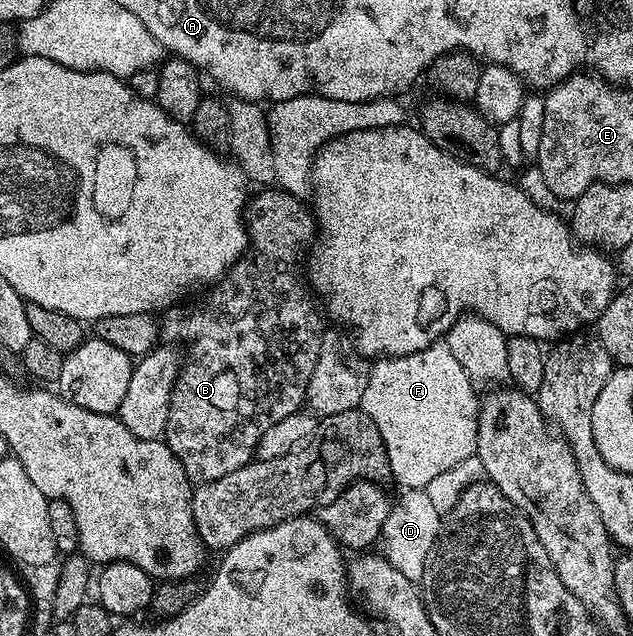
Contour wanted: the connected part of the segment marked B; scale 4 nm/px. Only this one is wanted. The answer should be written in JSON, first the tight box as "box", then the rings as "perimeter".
{"box":[161,189,325,485],"perimeter":[[[259,189],[256,191],[259,192],[256,195],[254,192],[248,198],[246,207],[243,208],[243,224],[247,226],[249,240],[243,256],[222,277],[210,284],[208,291],[211,292],[200,303],[191,303],[188,307],[183,307],[184,305],[172,306],[162,316],[164,319],[161,319],[162,338],[175,345],[184,343],[187,346],[185,362],[182,364],[179,376],[175,379],[175,388],[171,394],[165,442],[168,449],[177,457],[177,461],[181,461],[187,478],[195,485],[217,481],[217,477],[225,477],[225,473],[233,473],[247,463],[252,462],[255,459],[257,441],[261,441],[261,433],[265,433],[265,429],[269,429],[269,425],[277,425],[277,421],[281,421],[281,417],[289,417],[304,406],[309,377],[313,377],[313,369],[317,365],[321,341],[325,334],[325,328],[323,328],[324,312],[321,310],[320,304],[317,302],[316,296],[313,294],[308,280],[301,270],[301,255],[299,259],[299,250],[302,249],[303,243],[305,247],[317,235],[317,224],[312,208],[304,200],[280,189]]]}

